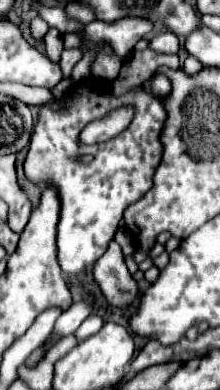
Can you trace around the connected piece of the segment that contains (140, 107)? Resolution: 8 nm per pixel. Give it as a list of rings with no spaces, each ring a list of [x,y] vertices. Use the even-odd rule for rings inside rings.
[[[93,83],[91,89],[77,87],[71,97],[71,107],[63,107],[63,111],[41,107],[23,169],[33,183],[39,183],[41,187],[45,183],[55,183],[59,187],[63,217],[59,219],[57,231],[57,257],[63,275],[75,279],[107,251],[107,245],[123,219],[123,211],[151,189],[153,173],[161,161],[159,133],[163,129],[165,111],[155,111],[155,97],[143,93],[141,87],[129,89],[115,99],[107,85]],[[121,107],[133,107],[135,111],[133,121],[125,131],[97,145],[83,145],[79,141],[79,133],[87,123],[103,119],[109,111]],[[79,155],[93,155],[95,159],[89,165],[81,165],[77,163]]]

